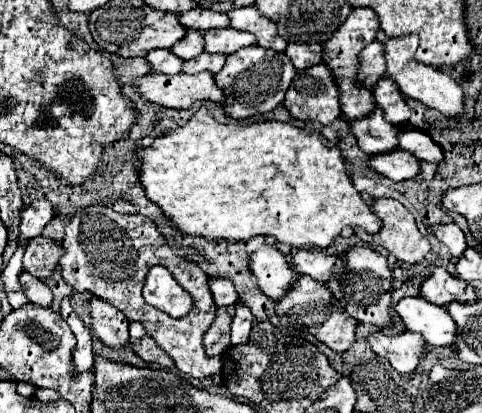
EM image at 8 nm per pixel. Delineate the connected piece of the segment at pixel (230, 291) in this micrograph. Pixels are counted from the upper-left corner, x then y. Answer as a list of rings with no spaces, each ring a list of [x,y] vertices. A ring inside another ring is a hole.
[[[211,278],[209,280],[209,288],[215,300],[215,306],[229,306],[229,304],[237,304],[239,296],[231,284],[231,280],[225,278]]]

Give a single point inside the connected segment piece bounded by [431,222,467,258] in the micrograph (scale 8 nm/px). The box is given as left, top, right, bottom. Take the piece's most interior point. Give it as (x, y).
(450, 234)

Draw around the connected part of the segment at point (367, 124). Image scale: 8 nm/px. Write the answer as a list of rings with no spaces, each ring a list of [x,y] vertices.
[[[375,108],[371,116],[365,116],[363,120],[355,120],[349,126],[351,126],[351,134],[357,138],[357,146],[369,156],[397,148],[399,128],[385,122],[383,110],[379,108]]]

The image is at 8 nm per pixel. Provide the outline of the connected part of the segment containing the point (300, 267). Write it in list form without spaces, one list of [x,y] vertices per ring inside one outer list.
[[[297,250],[291,254],[291,264],[297,274],[307,274],[319,282],[325,282],[337,268],[343,266],[343,260],[339,260],[339,256],[323,254],[321,250]]]

